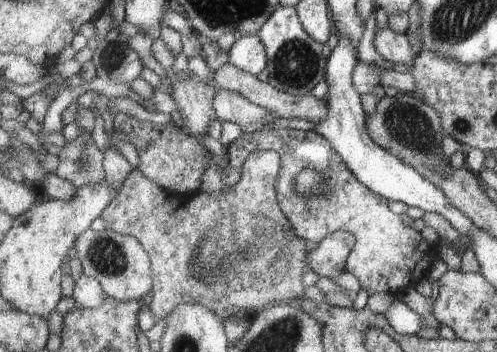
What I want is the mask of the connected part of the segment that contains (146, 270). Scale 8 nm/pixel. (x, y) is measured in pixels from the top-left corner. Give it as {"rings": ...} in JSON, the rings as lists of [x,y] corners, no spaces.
{"rings":[[[86,229],[74,245],[83,273],[98,279],[107,296],[115,300],[147,301],[154,288],[154,269],[150,253],[135,236],[104,229],[100,232]]]}

